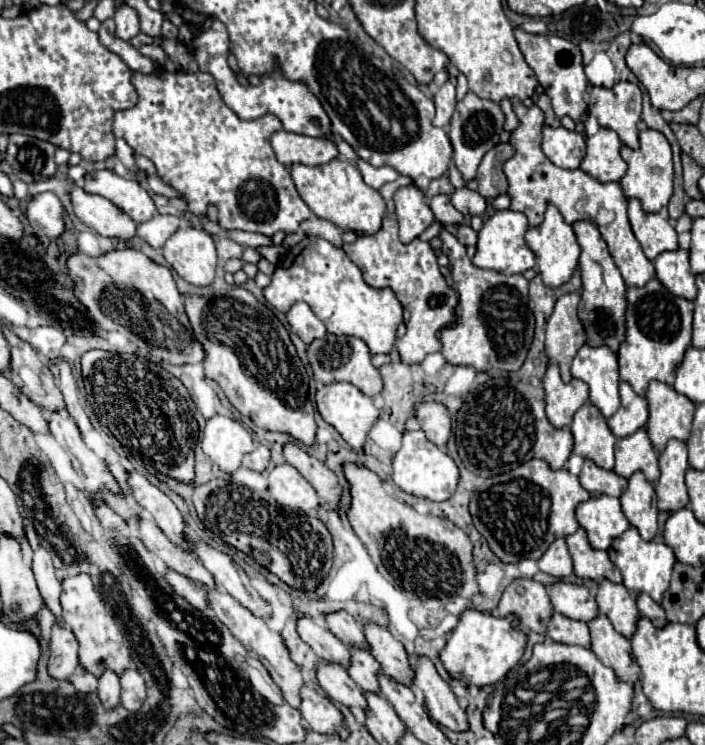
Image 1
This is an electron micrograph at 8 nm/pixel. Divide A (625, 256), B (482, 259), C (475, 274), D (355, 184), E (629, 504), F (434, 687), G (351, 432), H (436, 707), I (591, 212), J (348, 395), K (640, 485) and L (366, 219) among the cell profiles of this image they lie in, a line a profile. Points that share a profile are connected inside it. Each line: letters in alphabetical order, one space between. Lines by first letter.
A I
B
C
D L
E K
F H
G J

